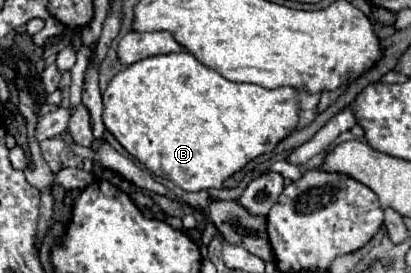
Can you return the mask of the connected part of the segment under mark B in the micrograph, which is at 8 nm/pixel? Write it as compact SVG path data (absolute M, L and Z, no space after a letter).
M168 53L142 59L122 69L106 87L104 125L116 141L154 175L170 179L184 191L220 189L222 181L238 173L252 159L274 151L298 123L296 89L264 89L250 83L232 83L214 69L202 65L192 53Z

